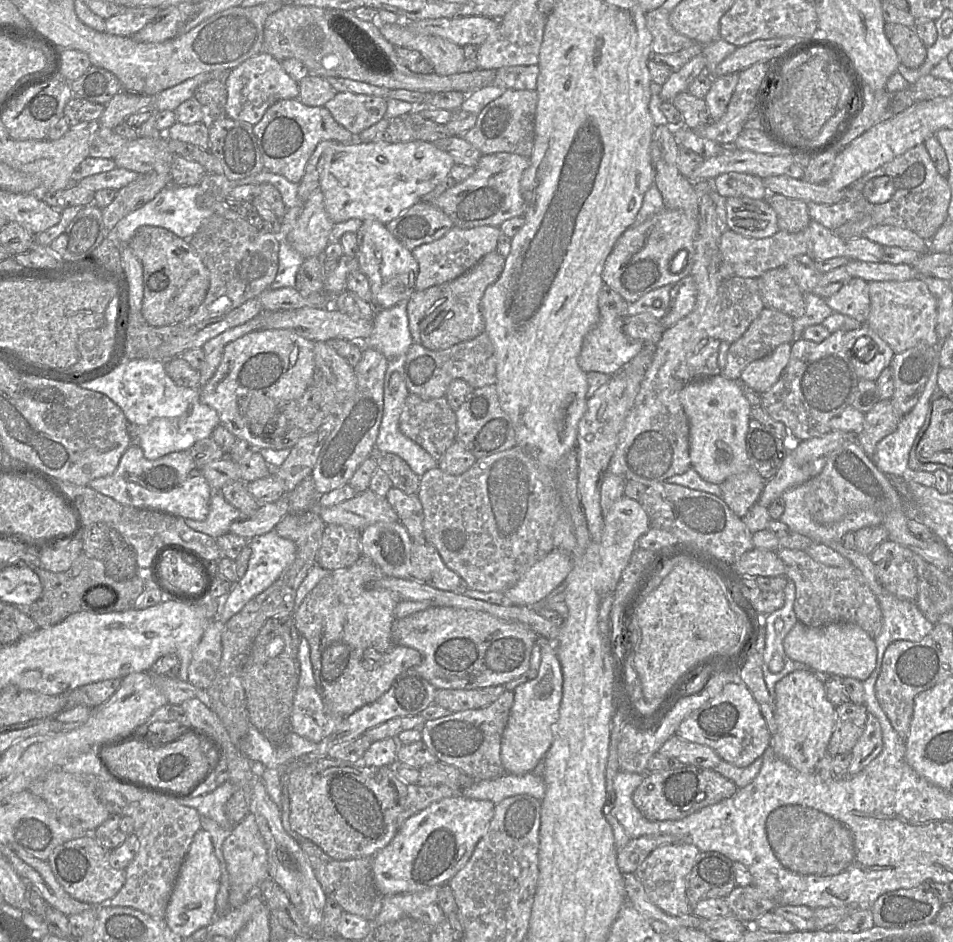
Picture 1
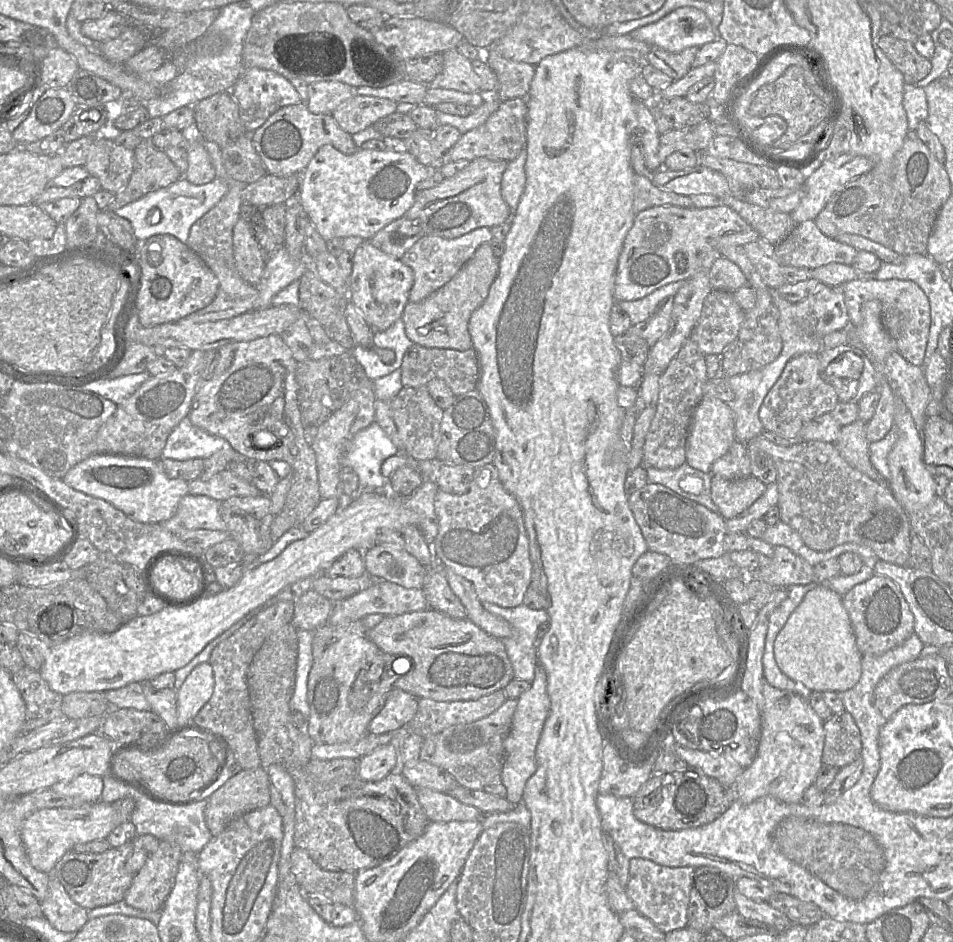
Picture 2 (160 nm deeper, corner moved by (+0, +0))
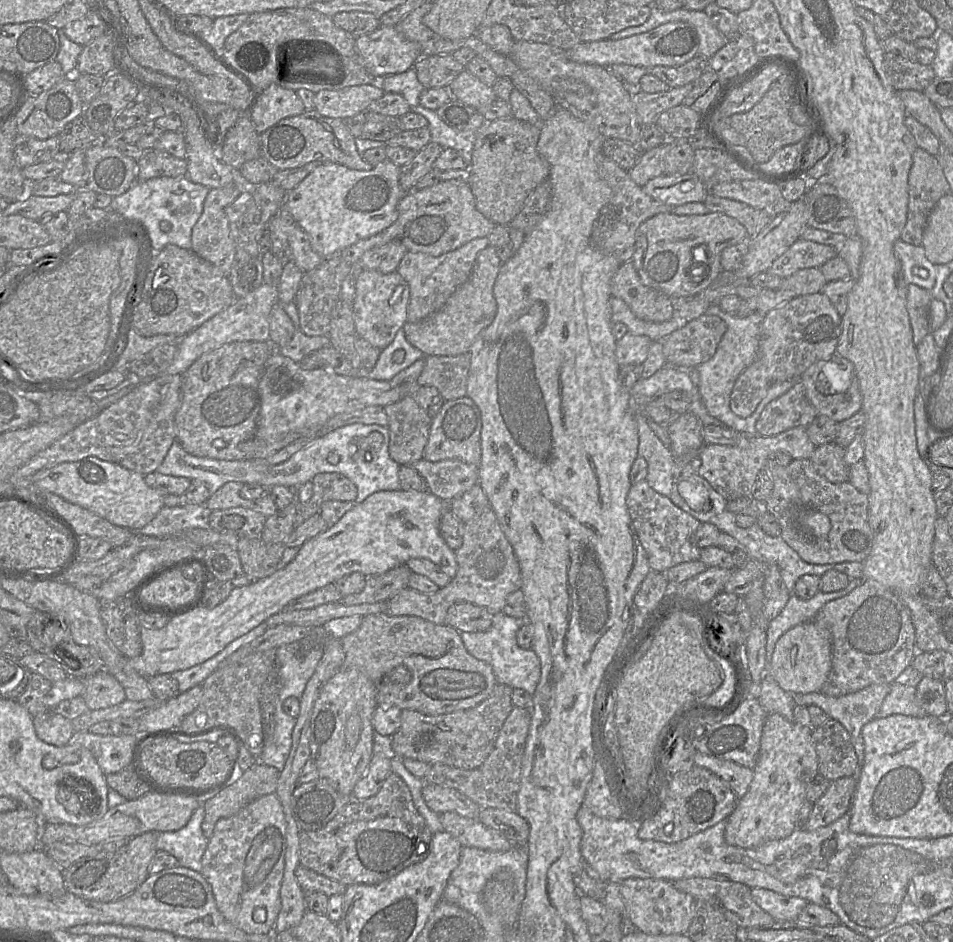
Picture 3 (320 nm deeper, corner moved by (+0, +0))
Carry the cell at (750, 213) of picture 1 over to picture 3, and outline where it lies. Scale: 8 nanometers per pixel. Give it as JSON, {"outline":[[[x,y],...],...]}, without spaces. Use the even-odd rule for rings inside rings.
{"outline":[[[720,212],[703,215],[659,213],[638,227],[631,262],[645,286],[669,297],[693,296],[705,290],[722,273],[722,251],[741,242],[746,236],[747,231],[742,224]],[[696,257],[705,262],[701,276],[700,269],[697,269],[700,262],[696,261]]]}

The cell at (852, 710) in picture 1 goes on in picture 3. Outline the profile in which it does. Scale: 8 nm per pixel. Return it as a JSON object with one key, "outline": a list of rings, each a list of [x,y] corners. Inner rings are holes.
{"outline":[[[829,718],[818,728],[813,728],[812,739],[818,756],[818,773],[830,781],[854,776],[858,779],[858,758],[851,736],[837,720]]]}

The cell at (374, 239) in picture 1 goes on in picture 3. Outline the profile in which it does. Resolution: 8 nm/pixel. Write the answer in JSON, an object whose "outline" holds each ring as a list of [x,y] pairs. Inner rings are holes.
{"outline":[[[362,270],[355,280],[355,297],[352,302],[357,337],[380,350],[386,348],[407,322],[408,302],[409,285],[397,271],[382,274],[374,270]]]}

